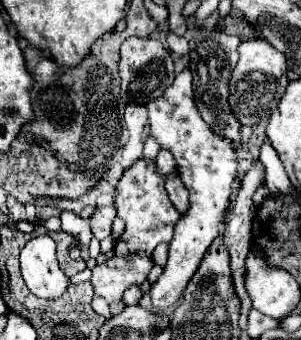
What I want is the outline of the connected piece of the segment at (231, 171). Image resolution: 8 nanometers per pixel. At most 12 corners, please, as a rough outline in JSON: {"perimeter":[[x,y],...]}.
{"perimeter":[[192,73],[146,107],[190,209],[152,283],[158,317],[230,216],[236,153],[198,115]]}

